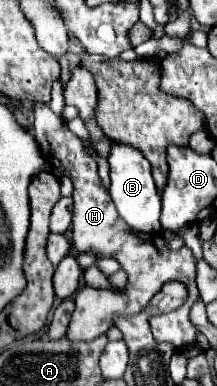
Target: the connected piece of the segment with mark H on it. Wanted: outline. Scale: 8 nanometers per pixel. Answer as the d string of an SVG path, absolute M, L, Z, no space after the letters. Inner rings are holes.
M33 102L33 114L35 114L35 140L43 148L45 156L59 162L59 172L69 176L73 180L75 192L73 192L73 246L77 252L93 252L97 258L115 258L121 268L129 274L129 282L121 294L111 290L97 290L91 286L85 286L75 296L75 312L71 316L71 324L67 330L67 340L73 342L89 342L107 332L113 326L113 316L119 314L135 314L141 312L149 300L163 288L167 282L181 282L187 286L187 302L169 312L153 316L151 330L155 340L159 342L171 342L177 348L195 342L197 328L189 322L189 308L199 298L199 290L195 284L195 258L189 248L181 250L169 250L165 240L159 234L139 234L127 228L123 218L117 214L115 204L111 196L105 192L101 178L97 176L97 164L93 156L87 152L83 142L65 126L63 118L53 114L51 108L43 102ZM51 148L51 154L49 154Z

